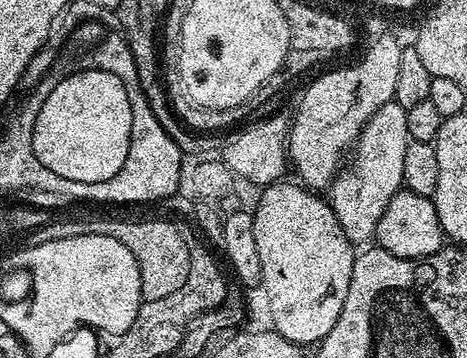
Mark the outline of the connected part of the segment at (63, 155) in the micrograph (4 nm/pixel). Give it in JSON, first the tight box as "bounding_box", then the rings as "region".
{"bounding_box":[36,70,132,181],"region":[[[79,70],[59,80],[56,89],[48,93],[40,117],[36,117],[36,157],[66,181],[107,181],[119,172],[128,155],[132,110],[127,90],[112,73]]]}

